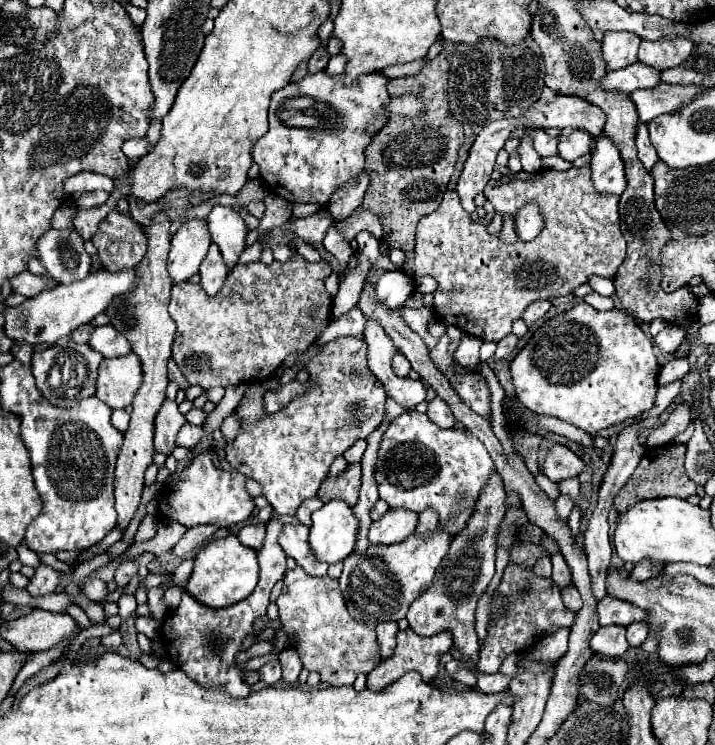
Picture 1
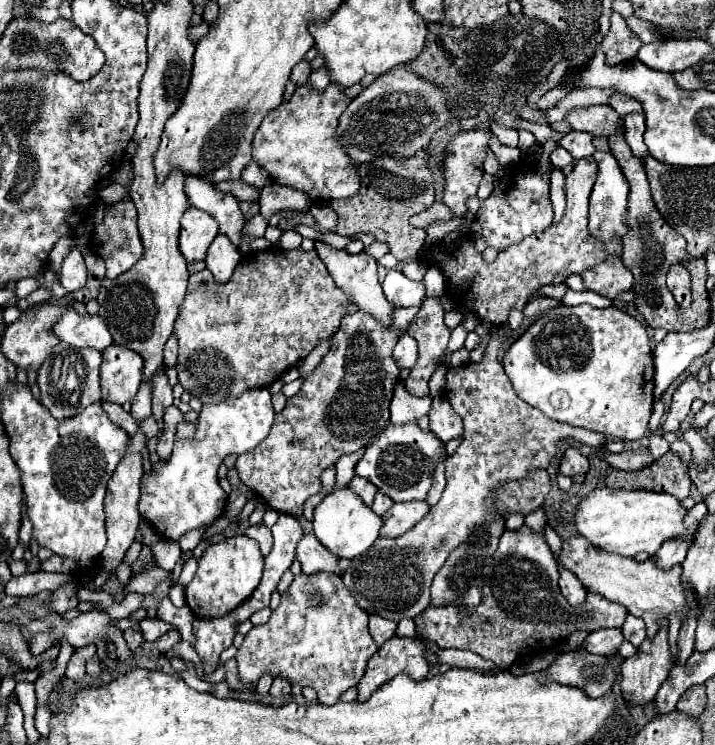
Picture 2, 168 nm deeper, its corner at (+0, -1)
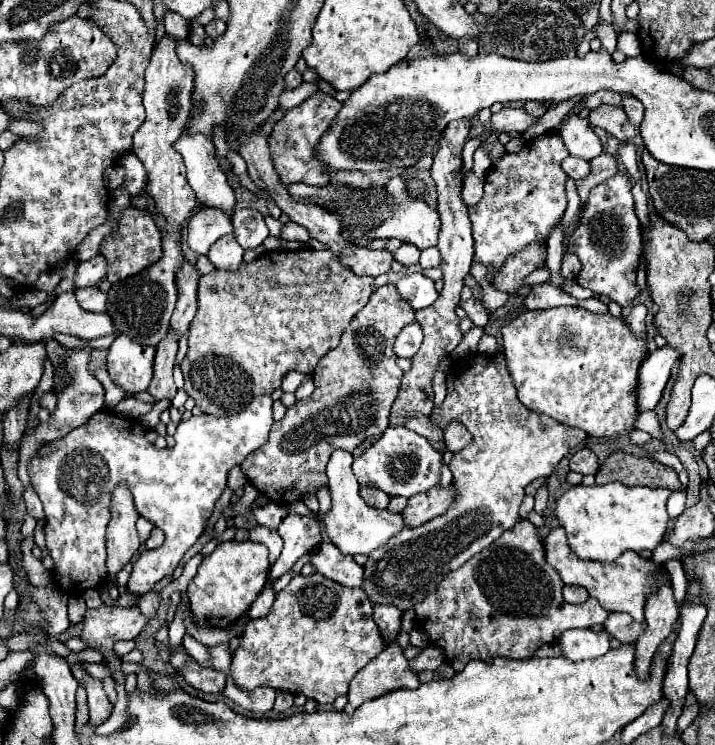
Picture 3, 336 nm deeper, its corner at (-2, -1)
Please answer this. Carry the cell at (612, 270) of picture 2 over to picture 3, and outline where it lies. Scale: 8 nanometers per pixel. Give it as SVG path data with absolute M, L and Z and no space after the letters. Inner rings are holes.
M617 173L591 189L589 203L581 215L581 225L571 237L571 253L575 253L583 265L579 277L575 279L577 285L591 289L595 295L607 295L621 307L629 307L639 295L635 277L641 257L641 223L635 215L627 175Z

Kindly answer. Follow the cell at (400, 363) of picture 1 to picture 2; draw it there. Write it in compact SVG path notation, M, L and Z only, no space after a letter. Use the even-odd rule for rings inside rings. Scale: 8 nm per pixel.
M403 333L399 343L393 349L393 357L395 357L399 367L409 367L411 369L417 361L417 341L411 335Z

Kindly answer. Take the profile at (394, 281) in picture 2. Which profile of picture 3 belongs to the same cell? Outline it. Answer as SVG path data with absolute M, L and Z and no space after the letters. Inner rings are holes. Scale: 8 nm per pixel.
M413 273L413 275L405 275L401 277L397 283L395 283L399 295L409 301L409 305L419 311L419 309L425 309L429 305L435 303L437 299L437 291L435 291L435 285L431 279L423 277L421 273Z

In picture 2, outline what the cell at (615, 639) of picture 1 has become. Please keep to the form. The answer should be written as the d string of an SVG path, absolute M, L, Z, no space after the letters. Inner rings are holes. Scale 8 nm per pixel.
M599 629L599 631L593 631L587 635L581 649L607 657L607 655L613 655L615 651L619 651L621 643L623 643L623 635L619 629Z

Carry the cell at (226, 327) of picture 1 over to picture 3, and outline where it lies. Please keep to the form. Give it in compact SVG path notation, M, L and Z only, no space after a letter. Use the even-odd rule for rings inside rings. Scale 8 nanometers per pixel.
M297 249L297 251L273 251L273 253L263 253L255 261L241 263L241 267L235 273L227 271L213 271L209 275L203 275L199 279L199 291L197 291L197 315L191 321L189 327L189 351L181 363L181 371L185 375L185 393L195 399L197 407L203 413L213 413L213 415L223 415L223 413L237 413L245 409L253 397L257 395L269 395L273 389L281 387L281 379L289 371L299 371L299 373L311 373L317 361L333 347L337 347L341 331L351 323L353 315L361 311L373 291L373 279L371 277L357 277L349 273L349 269L341 267L337 257L331 251L313 251L313 249Z

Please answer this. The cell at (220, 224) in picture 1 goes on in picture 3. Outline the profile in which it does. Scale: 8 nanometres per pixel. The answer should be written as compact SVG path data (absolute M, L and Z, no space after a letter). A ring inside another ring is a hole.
M183 133L173 147L183 155L183 161L185 161L185 167L187 167L187 181L189 181L191 189L195 191L197 201L201 205L205 205L205 207L221 209L221 211L225 211L225 215L231 217L233 209L235 209L235 203L237 203L235 201L235 193L233 193L233 189L227 183L227 175L217 167L215 147L211 143L211 137L205 137L201 133L195 133L195 135Z

